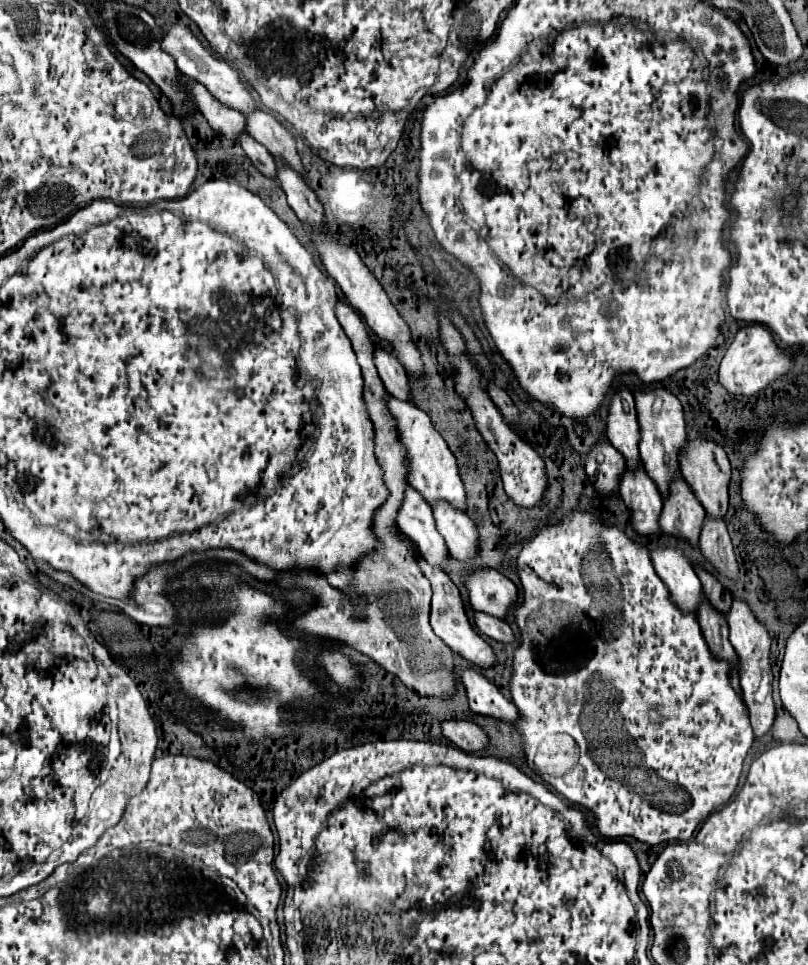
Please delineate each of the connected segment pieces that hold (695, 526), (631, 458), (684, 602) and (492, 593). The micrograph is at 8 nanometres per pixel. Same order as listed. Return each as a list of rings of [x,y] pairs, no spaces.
[[[683,478],[675,480],[671,486],[671,496],[663,502],[663,512],[659,524],[667,536],[683,538],[693,548],[697,548],[699,532],[703,528],[705,512],[699,508],[691,488]]]
[[[621,390],[613,396],[609,406],[609,420],[607,420],[607,438],[609,442],[623,454],[627,468],[635,464],[639,458],[639,422],[635,400],[629,390]]]
[[[655,548],[651,560],[657,576],[667,584],[671,600],[675,598],[683,612],[697,612],[699,600],[703,600],[701,582],[683,552],[677,548]]]
[[[477,570],[467,578],[471,606],[489,616],[507,618],[507,610],[517,604],[517,586],[497,570]]]

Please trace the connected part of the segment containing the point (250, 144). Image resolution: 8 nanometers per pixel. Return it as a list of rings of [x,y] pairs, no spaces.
[[[243,136],[239,142],[241,142],[241,148],[245,150],[245,154],[249,156],[249,160],[255,164],[255,168],[259,168],[259,172],[265,174],[265,176],[275,178],[275,160],[273,160],[273,156],[263,146],[259,146],[251,136]]]

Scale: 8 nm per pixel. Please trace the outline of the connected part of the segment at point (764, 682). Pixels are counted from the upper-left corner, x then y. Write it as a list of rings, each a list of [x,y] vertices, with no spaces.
[[[739,600],[733,602],[731,612],[727,614],[727,624],[729,624],[729,640],[739,656],[739,678],[741,678],[741,688],[743,688],[743,702],[747,702],[749,710],[749,720],[755,736],[763,736],[769,732],[775,720],[775,704],[771,696],[771,666],[769,666],[769,646],[771,638],[767,634],[767,628],[759,624],[751,612],[751,608]]]

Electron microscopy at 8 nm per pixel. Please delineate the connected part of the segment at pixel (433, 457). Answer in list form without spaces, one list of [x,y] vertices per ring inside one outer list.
[[[387,396],[387,406],[393,412],[393,416],[397,420],[401,440],[407,446],[411,486],[415,486],[417,492],[423,492],[423,500],[427,500],[429,506],[435,504],[435,500],[447,500],[453,508],[459,508],[461,512],[465,512],[467,510],[467,502],[465,502],[467,496],[465,496],[465,486],[459,478],[455,456],[447,448],[441,434],[431,424],[429,416],[423,410],[419,410],[417,406],[413,406],[409,402],[403,402],[403,400],[397,400],[393,396]]]

